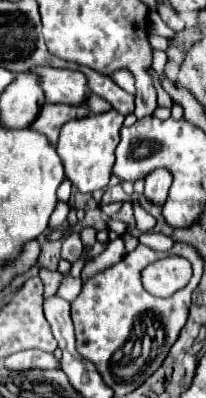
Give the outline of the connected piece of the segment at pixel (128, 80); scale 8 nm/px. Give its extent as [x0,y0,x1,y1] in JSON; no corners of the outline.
[111,72,135,94]

